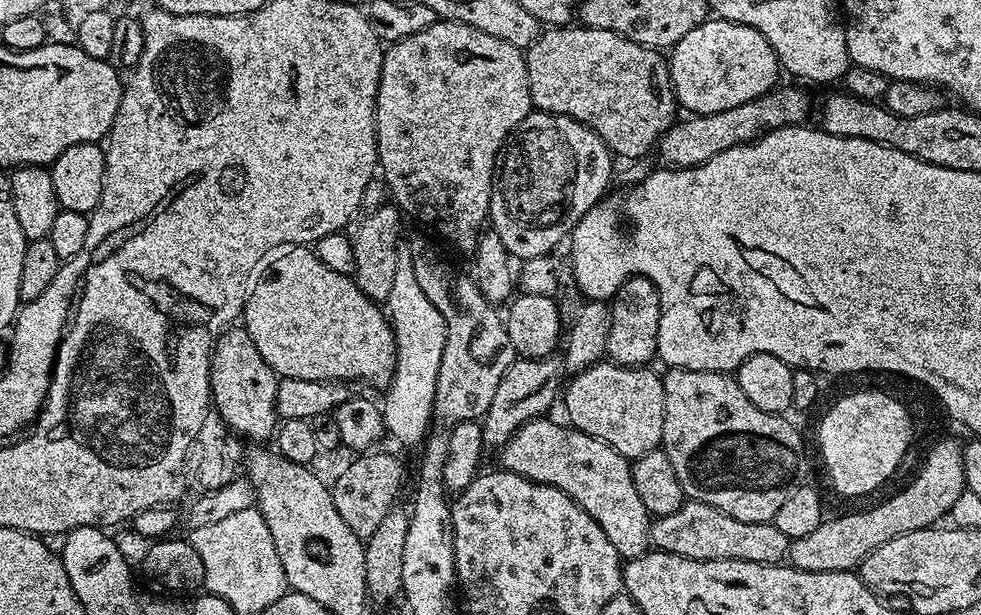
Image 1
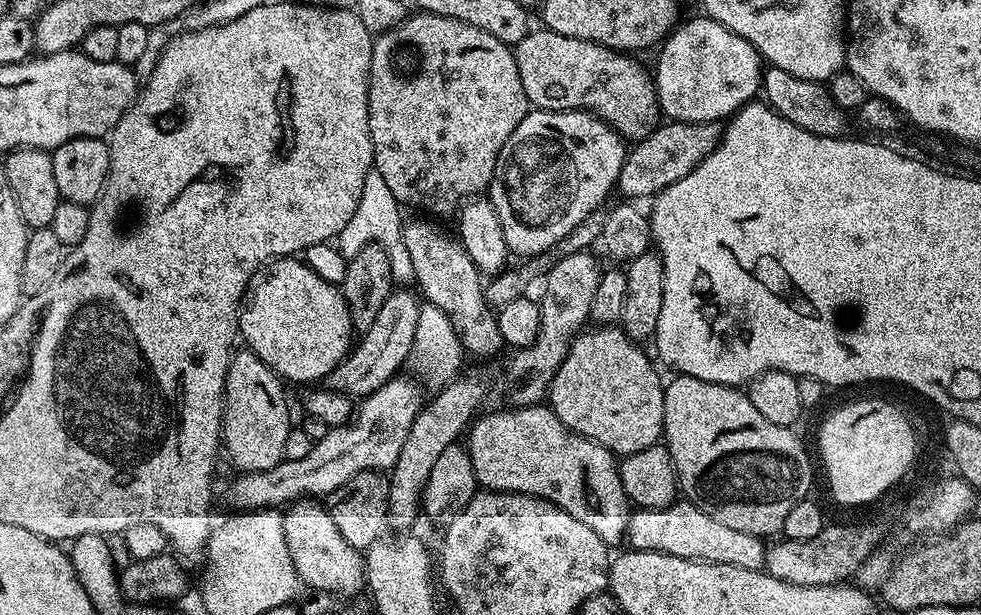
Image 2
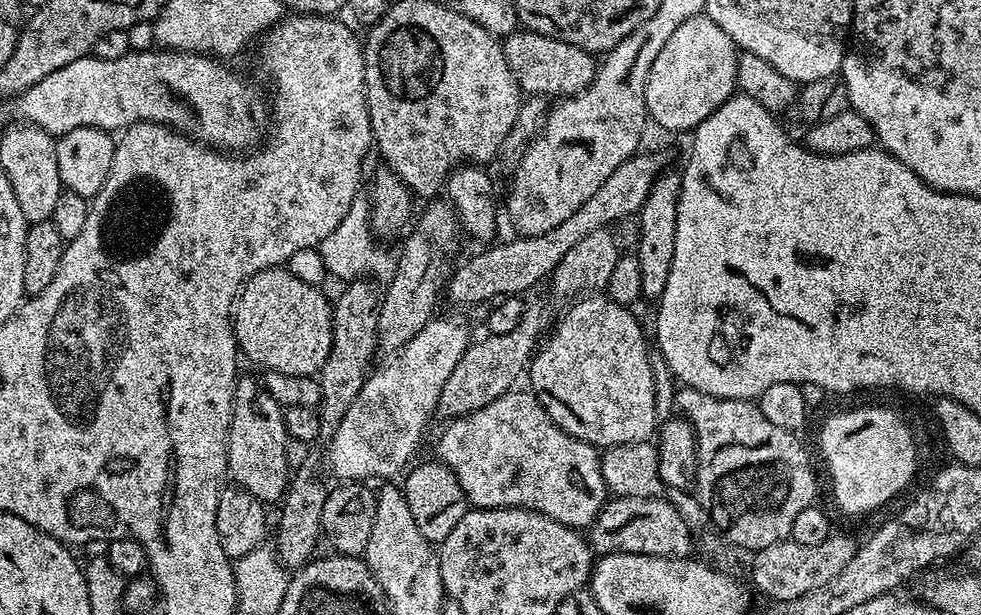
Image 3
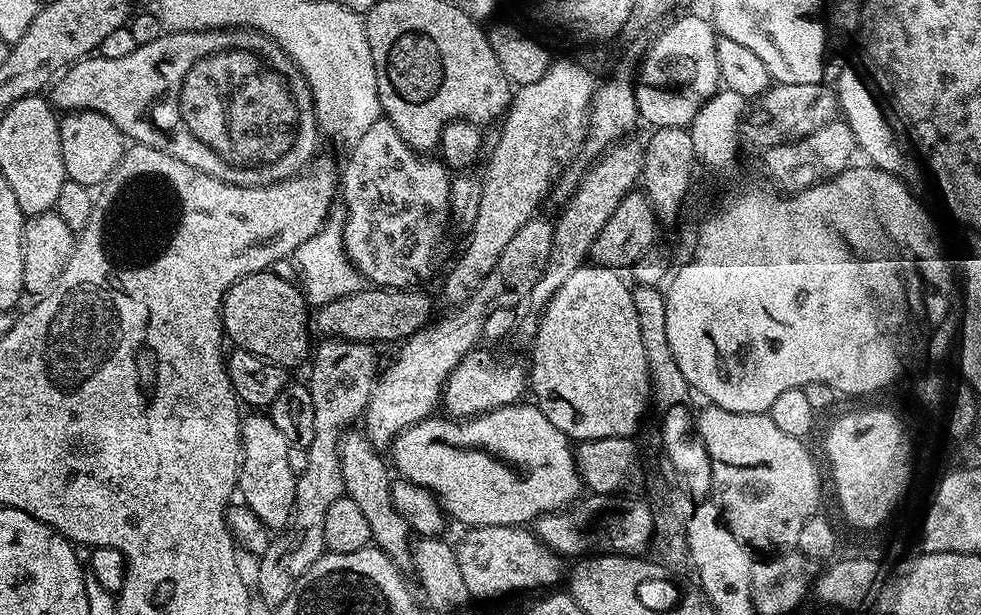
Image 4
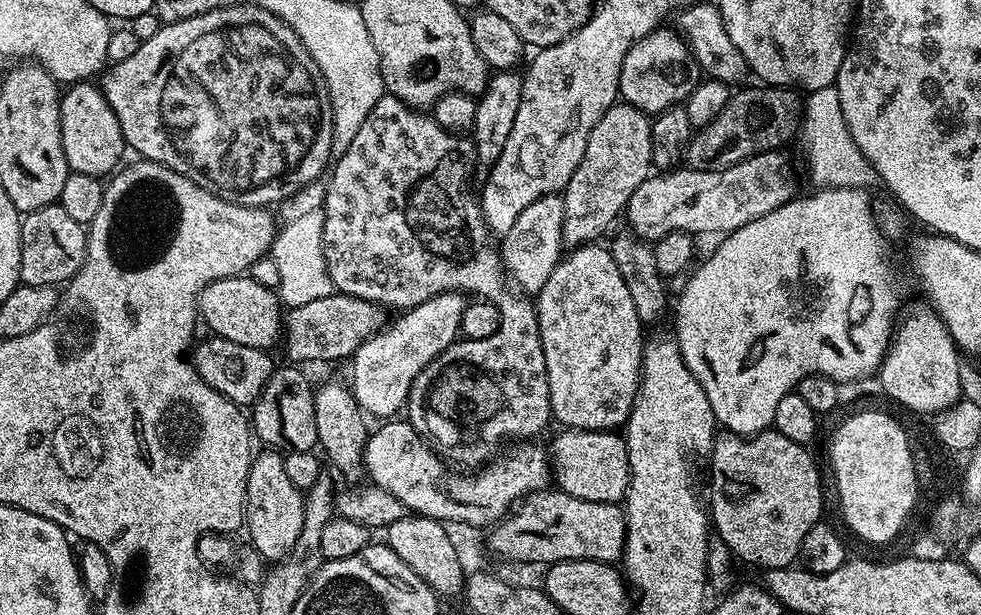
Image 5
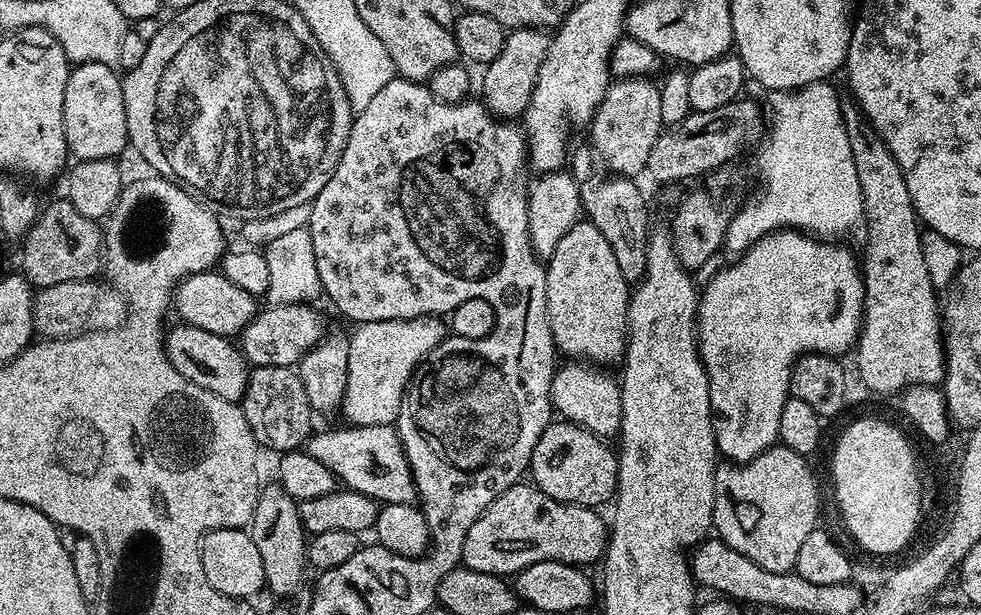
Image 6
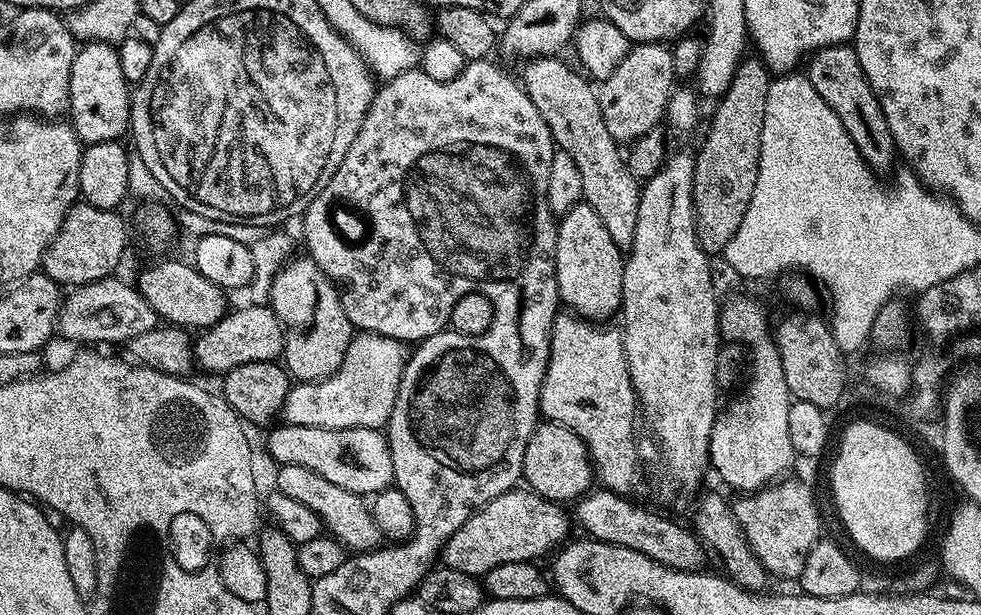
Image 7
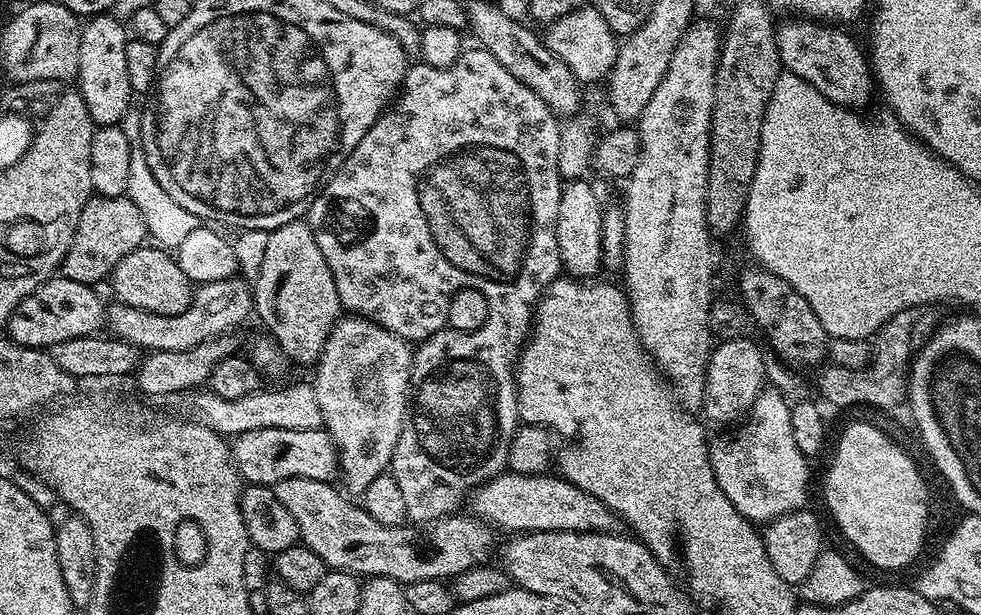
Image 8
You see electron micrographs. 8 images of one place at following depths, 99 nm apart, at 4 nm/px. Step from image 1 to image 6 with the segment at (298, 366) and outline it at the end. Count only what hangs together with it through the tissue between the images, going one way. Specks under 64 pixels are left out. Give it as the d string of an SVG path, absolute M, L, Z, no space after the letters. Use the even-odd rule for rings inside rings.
M209 270L207 272L199 272L193 276L188 276L181 280L176 286L174 293L174 312L180 315L179 319L190 326L198 326L198 330L210 330L210 334L218 334L229 338L239 337L250 321L255 318L258 311L257 297L246 294L246 290L234 286L234 282L230 282L225 278L223 272L219 270Z

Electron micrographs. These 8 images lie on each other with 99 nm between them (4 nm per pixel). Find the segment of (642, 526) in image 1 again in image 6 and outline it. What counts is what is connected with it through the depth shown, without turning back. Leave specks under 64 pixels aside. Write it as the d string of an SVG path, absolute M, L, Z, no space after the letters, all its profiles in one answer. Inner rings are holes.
M391 424L382 426L343 426L338 432L320 432L308 437L306 450L326 466L349 489L386 504L410 504L417 499L416 483L400 441Z

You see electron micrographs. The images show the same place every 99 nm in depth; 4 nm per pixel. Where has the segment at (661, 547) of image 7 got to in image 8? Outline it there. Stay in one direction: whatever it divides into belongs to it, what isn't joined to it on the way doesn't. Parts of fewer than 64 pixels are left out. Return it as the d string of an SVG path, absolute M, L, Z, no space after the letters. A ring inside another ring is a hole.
M503 471L500 475L492 480L487 480L484 484L476 490L471 497L470 505L471 511L474 513L477 520L483 520L485 524L492 525L493 529L501 530L505 528L506 531L512 532L508 534L523 534L525 532L614 532L619 533L622 528L622 521L615 512L612 512L603 502L598 498L594 498L594 494L590 494L586 490L582 490L578 486L574 486L569 480L565 480L556 474L545 474L542 476L527 476L526 474L518 474L517 472Z

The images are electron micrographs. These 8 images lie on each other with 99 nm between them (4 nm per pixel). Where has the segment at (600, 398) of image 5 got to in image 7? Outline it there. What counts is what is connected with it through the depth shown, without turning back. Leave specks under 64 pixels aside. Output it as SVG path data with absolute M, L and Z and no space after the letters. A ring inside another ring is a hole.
M581 202L559 217L556 226L556 285L565 309L571 310L581 318L604 318L600 316L617 315L622 302L622 278L624 277L625 253L614 244L609 231L598 213L588 203Z

